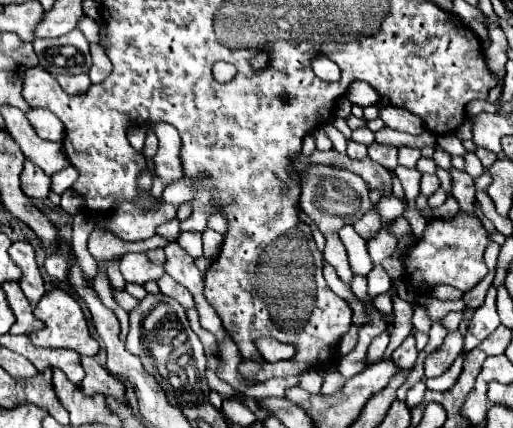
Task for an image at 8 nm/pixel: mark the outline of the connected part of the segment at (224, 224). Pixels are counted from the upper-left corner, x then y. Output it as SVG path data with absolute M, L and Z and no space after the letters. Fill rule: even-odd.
M211 214L207 226L213 228L215 232L219 232L219 234L225 234L227 228L229 228L229 222L227 222L227 218L223 214Z

